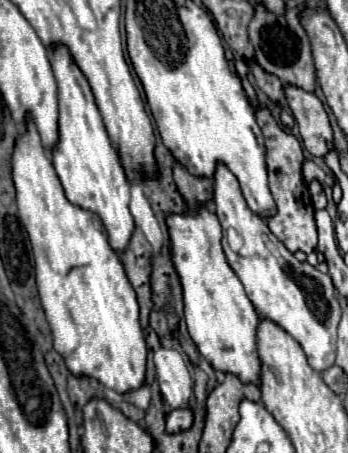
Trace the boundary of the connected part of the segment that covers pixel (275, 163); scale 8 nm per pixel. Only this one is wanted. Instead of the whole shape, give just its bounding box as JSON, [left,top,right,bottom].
[256,106,318,254]

